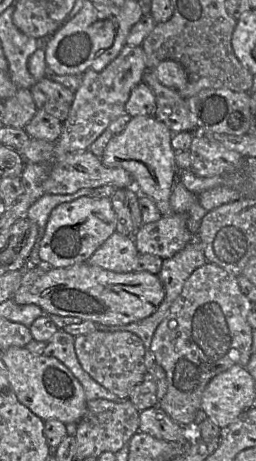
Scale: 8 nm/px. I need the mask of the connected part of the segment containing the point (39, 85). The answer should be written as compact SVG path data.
M48 75L38 80L31 88L37 110L43 110L64 122L75 98L75 92L53 81Z

